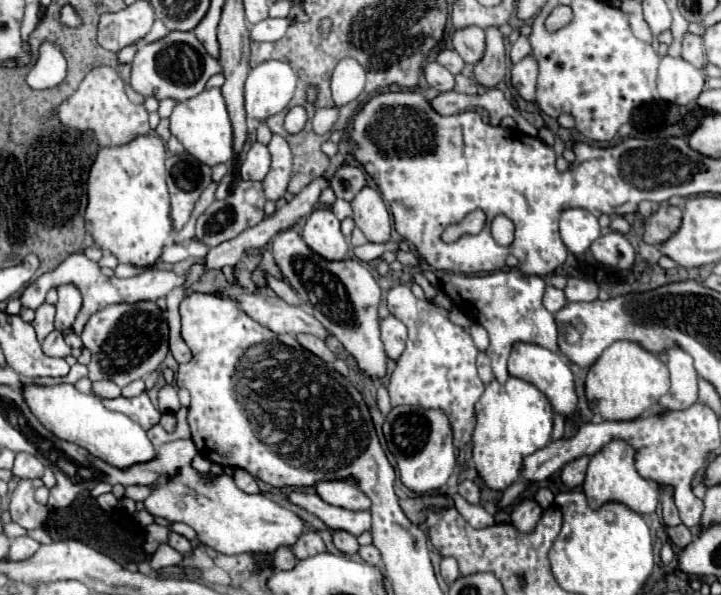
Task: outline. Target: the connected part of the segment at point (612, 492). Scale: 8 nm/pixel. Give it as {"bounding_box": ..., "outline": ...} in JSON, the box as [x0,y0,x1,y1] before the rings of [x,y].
{"bounding_box":[583,440,661,516],"outline":[[[611,440],[611,444],[605,444],[595,456],[591,456],[583,492],[591,508],[599,508],[601,504],[613,500],[629,506],[633,512],[643,516],[655,512],[661,488],[659,484],[655,484],[655,480],[643,480],[643,476],[639,476],[635,468],[635,448],[631,448],[631,444],[627,444],[625,440]]]}

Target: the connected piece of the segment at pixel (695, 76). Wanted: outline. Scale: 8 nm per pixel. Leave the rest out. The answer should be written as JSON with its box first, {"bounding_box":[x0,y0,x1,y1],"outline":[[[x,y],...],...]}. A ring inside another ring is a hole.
{"bounding_box":[657,56,705,106],"outline":[[[665,56],[659,64],[657,90],[663,100],[685,106],[695,102],[705,90],[705,76],[683,58]]]}

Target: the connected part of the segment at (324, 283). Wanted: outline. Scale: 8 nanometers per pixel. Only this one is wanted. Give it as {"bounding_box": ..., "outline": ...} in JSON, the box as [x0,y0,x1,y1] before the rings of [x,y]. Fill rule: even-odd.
{"bounding_box":[271,230,387,380],"outline":[[[295,230],[279,232],[271,240],[271,252],[287,282],[297,290],[299,298],[313,312],[313,316],[329,330],[329,334],[333,334],[357,360],[359,370],[373,380],[383,378],[387,372],[387,354],[379,338],[377,316],[381,288],[371,276],[371,272],[357,260],[329,262],[313,254]]]}

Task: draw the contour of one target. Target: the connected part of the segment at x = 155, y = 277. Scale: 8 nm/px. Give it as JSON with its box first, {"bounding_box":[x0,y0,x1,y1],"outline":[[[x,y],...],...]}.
{"bounding_box":[21,254,185,334],"outline":[[[71,254],[69,258],[65,258],[55,270],[51,272],[45,272],[41,274],[35,282],[31,282],[23,292],[21,292],[21,304],[25,308],[39,308],[41,304],[45,302],[48,291],[53,287],[58,287],[59,284],[75,284],[81,294],[83,294],[83,308],[79,312],[75,320],[75,334],[81,334],[83,332],[83,326],[87,322],[87,318],[91,314],[95,314],[97,310],[105,308],[107,304],[121,304],[121,302],[141,302],[141,300],[157,300],[161,296],[167,296],[173,288],[177,286],[183,286],[185,284],[185,276],[177,276],[175,272],[169,272],[169,270],[159,270],[159,268],[153,268],[153,270],[147,270],[139,276],[133,276],[133,278],[107,278],[101,274],[101,266],[93,260],[89,260],[87,256],[83,254]]]}

